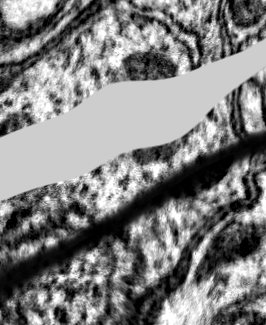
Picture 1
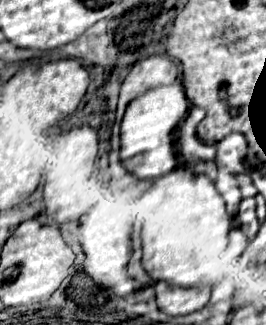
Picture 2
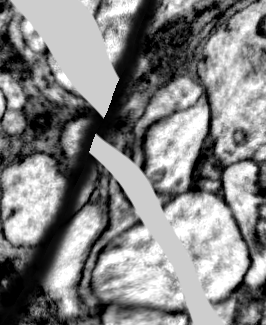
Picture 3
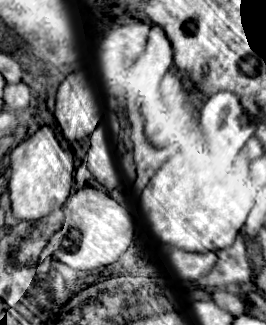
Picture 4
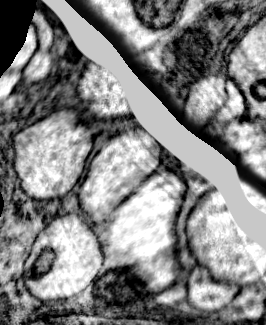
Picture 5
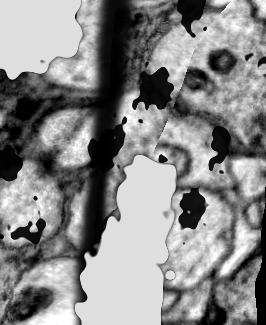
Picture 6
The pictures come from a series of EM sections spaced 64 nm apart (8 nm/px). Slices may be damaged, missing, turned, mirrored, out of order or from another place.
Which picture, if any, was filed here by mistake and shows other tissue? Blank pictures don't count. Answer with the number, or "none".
1

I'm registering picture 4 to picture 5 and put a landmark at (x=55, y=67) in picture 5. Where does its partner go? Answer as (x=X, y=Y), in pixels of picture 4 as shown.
(x=38, y=89)

